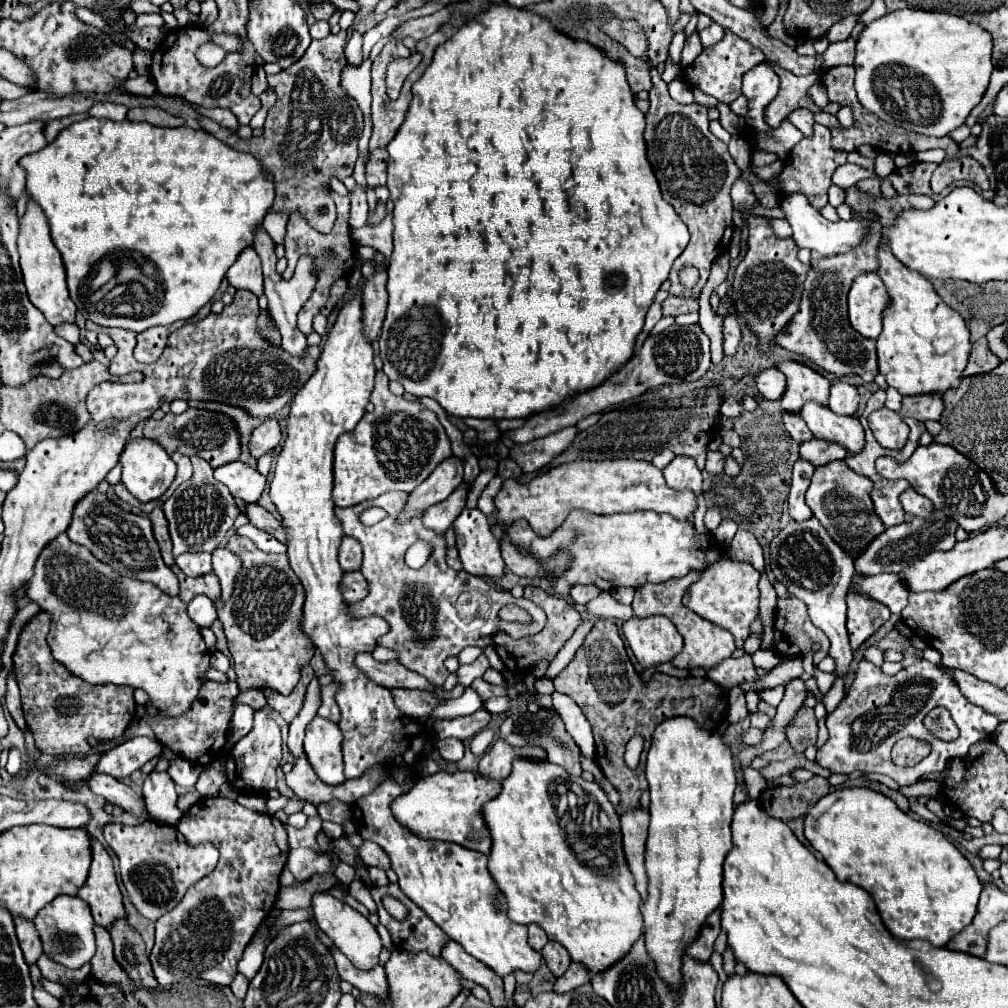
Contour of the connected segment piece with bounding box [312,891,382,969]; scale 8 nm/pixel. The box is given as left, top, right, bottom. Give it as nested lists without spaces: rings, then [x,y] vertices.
[[[330,891],[314,893],[314,897],[312,897],[312,913],[314,913],[314,919],[316,919],[318,927],[350,959],[350,963],[354,963],[354,967],[368,969],[368,967],[378,965],[378,955],[382,951],[382,941],[380,941],[380,935],[374,929],[374,925],[370,925],[370,921],[364,915],[360,915],[348,903],[336,899]]]

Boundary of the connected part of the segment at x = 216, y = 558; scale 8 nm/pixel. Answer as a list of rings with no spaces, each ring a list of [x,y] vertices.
[[[220,547],[218,551],[212,553],[212,565],[214,565],[214,573],[220,579],[222,585],[222,599],[230,599],[236,581],[238,581],[238,573],[240,573],[240,557],[230,555],[230,551],[226,547]]]

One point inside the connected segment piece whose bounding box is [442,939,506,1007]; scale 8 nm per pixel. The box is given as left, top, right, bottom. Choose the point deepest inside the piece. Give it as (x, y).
(466, 965)

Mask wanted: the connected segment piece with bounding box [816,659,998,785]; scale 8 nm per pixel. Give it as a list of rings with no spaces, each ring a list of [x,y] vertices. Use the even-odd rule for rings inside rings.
[[[922,659],[890,677],[890,675],[884,675],[880,667],[876,667],[874,663],[860,661],[854,673],[854,681],[848,687],[844,699],[826,717],[826,727],[828,727],[830,737],[818,749],[818,755],[816,755],[818,765],[830,769],[832,773],[852,773],[852,771],[882,773],[882,775],[892,777],[898,785],[912,785],[924,773],[944,771],[948,759],[964,757],[972,743],[976,743],[978,739],[986,735],[992,735],[992,731],[998,727],[998,719],[982,711],[980,707],[972,705],[960,693],[958,685],[940,665],[932,665]],[[936,705],[944,705],[960,729],[960,737],[952,743],[936,739],[922,725],[924,715]],[[902,737],[922,739],[930,743],[932,753],[914,767],[896,765],[890,757],[890,749]]]

